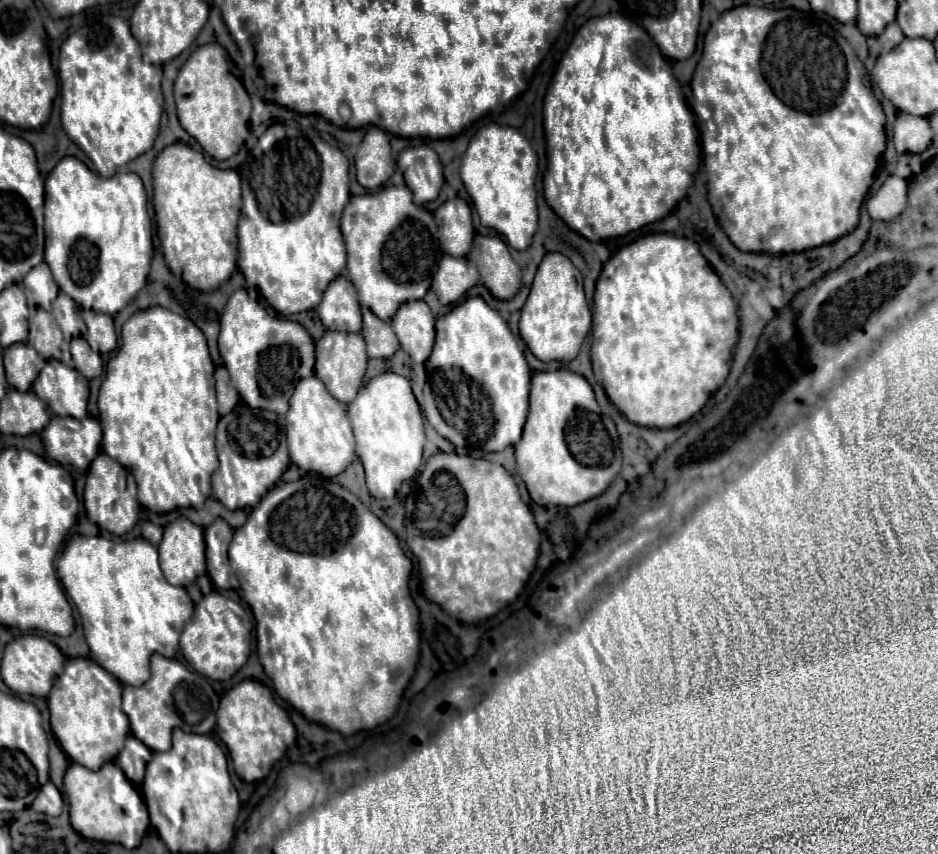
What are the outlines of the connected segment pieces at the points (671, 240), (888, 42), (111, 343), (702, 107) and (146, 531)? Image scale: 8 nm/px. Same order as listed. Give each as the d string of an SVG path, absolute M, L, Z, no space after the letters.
M656 233L620 249L604 263L591 310L594 377L628 421L658 429L676 427L698 413L726 381L730 355L738 341L736 305L694 241Z
M892 21L892 23L886 27L886 31L878 37L878 41L880 41L880 45L882 45L884 51L894 49L902 39L904 39L904 33L902 33L902 29L898 29L898 23L896 23L896 21Z
M84 311L84 321L88 327L88 343L96 353L108 353L116 347L118 339L114 333L114 323L110 315Z
M756 5L722 13L704 37L702 57L692 77L691 106L701 133L708 201L718 223L738 249L778 255L834 243L856 229L862 199L886 149L886 117L882 105L862 81L862 65L854 49L830 27L826 31L818 29L818 37L810 41L810 71L816 75L816 115L782 105L760 67L762 43L774 23L774 13Z
M144 521L142 523L142 537L148 539L152 545L158 545L158 541L162 541L162 527L154 525L152 521Z

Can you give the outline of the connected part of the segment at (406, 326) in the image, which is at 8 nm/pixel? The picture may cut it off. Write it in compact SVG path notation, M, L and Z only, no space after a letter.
M406 301L392 319L392 329L402 349L414 363L424 363L434 345L434 313L424 301Z

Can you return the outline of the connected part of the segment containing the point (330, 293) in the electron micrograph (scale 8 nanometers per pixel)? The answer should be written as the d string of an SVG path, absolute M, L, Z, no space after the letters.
M336 277L328 285L318 305L318 315L326 329L360 331L362 327L360 305L358 305L356 289L348 277Z

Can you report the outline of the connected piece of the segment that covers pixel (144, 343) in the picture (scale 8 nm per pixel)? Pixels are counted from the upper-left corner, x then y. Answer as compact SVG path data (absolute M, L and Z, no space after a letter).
M150 307L144 311L136 311L122 327L122 347L118 349L116 357L112 357L108 361L106 367L106 379L100 387L100 397L98 397L98 409L100 409L100 424L104 429L104 439L102 439L101 447L104 453L110 457L114 457L120 465L124 465L126 469L130 469L130 473L134 475L136 483L138 483L138 501L150 511L154 513L168 513L172 509L186 509L186 507L194 507L200 509L206 501L206 497L210 495L210 479L212 473L218 469L218 457L216 457L216 423L218 423L218 405L216 405L216 391L214 391L214 363L210 359L208 353L208 345L206 345L206 337L204 333L186 317L164 309L164 307Z

